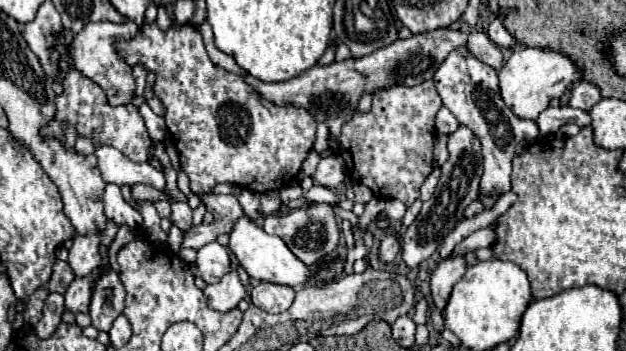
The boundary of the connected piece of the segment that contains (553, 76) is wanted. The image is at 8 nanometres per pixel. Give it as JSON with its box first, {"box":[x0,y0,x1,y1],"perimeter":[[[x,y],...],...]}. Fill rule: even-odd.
{"box":[499,48,579,120],"perimeter":[[[513,48],[511,58],[499,70],[499,88],[505,106],[521,120],[537,120],[537,116],[549,106],[551,98],[559,98],[569,86],[579,80],[577,66],[563,54],[537,48]]]}

